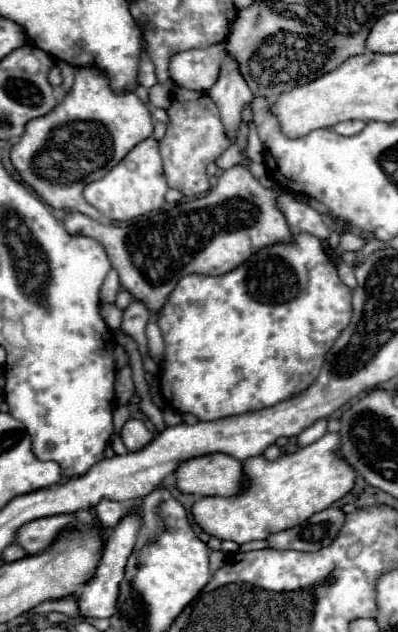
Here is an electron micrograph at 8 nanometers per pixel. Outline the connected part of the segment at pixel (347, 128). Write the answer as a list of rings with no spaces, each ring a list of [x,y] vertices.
[[[343,121],[343,123],[337,123],[333,131],[339,135],[357,135],[363,127],[365,127],[365,121]]]

